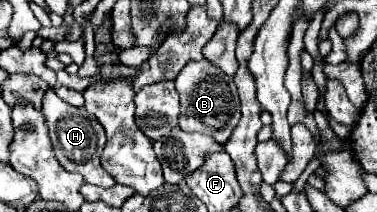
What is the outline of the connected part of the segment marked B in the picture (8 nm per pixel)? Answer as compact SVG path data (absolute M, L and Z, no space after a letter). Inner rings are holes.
M208 59L190 61L174 79L176 91L180 93L180 129L182 131L198 131L214 137L220 145L228 141L238 119L240 119L240 97L232 89L232 77L222 73Z

